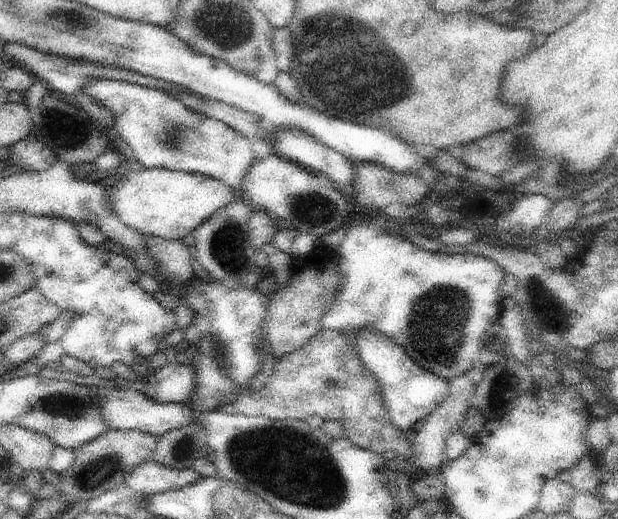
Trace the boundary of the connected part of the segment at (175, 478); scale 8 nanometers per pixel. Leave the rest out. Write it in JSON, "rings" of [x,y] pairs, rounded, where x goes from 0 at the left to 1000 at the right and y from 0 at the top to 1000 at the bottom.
{"rings":[[[241,884],[222,896],[209,911],[209,919],[202,919],[201,931],[222,952],[248,954],[277,942],[296,942],[303,934],[312,934],[319,923],[322,915],[311,900],[290,908],[264,892],[254,892],[251,884]]]}

